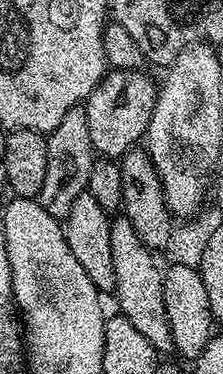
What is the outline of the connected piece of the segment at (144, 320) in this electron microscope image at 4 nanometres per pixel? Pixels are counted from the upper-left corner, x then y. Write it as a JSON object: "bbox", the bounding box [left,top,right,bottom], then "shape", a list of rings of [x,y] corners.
{"bbox":[110,214,173,354],"shape":[[[122,214],[112,220],[110,226],[110,255],[114,261],[114,297],[119,315],[133,324],[154,346],[157,354],[173,351],[170,324],[166,318],[166,298],[164,297],[164,273],[162,264],[156,261],[157,253],[134,234],[134,226]]]}

